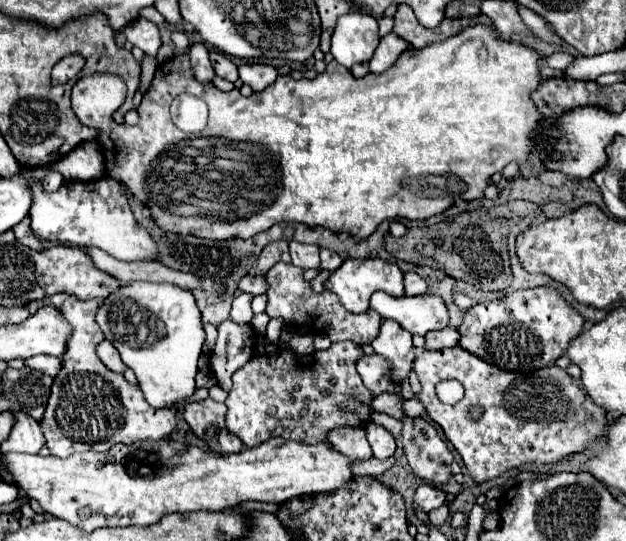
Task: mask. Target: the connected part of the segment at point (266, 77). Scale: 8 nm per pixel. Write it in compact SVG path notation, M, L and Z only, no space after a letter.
M242 64L242 66L238 68L238 72L240 72L240 80L242 80L244 84L248 84L254 92L264 90L264 88L270 86L270 84L276 80L276 76L278 76L276 68L274 68L274 66L266 66L266 64Z

